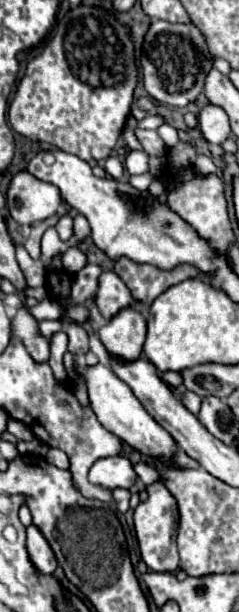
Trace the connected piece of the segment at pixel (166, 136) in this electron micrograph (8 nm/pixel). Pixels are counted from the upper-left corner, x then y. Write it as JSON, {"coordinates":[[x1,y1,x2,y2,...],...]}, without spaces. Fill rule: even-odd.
{"coordinates":[[168,124,161,125,158,128,158,134,168,147,173,147,179,142,178,131]]}

